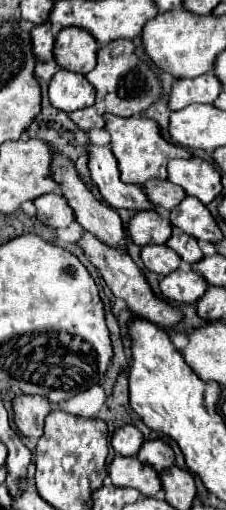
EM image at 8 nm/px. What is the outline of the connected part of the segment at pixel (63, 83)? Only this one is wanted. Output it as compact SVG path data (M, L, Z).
M60 69L50 81L48 97L54 107L72 113L84 107L92 107L92 103L96 101L96 89L84 75Z

